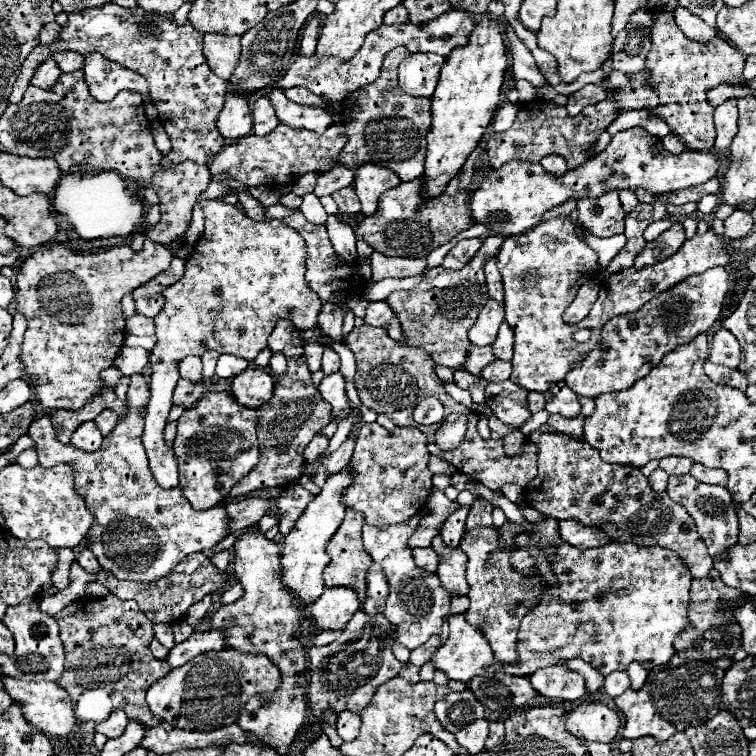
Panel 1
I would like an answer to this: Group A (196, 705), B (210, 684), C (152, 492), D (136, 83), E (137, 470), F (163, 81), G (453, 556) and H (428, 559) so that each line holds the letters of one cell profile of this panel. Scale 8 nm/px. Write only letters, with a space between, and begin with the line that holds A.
A B
C E
D
F
G
H

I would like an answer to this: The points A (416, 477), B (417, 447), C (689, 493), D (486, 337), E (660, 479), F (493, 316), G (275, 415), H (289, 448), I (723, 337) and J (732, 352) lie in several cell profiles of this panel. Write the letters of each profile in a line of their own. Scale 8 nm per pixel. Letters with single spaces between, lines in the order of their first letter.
A B
C
D F
E
G H
I J

